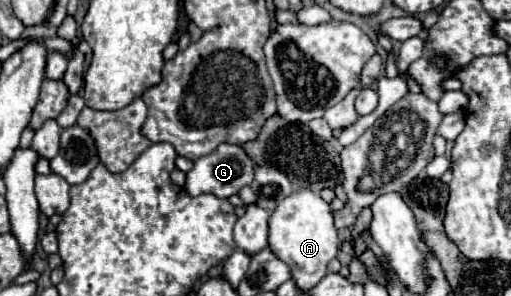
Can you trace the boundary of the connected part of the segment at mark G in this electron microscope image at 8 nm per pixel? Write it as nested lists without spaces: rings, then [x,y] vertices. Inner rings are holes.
[[[219,144],[211,154],[199,158],[193,166],[193,170],[186,174],[184,190],[191,196],[197,196],[201,192],[215,194],[219,198],[229,198],[231,194],[237,194],[243,186],[249,186],[253,178],[253,164],[251,158],[243,152],[241,146],[235,144]]]

